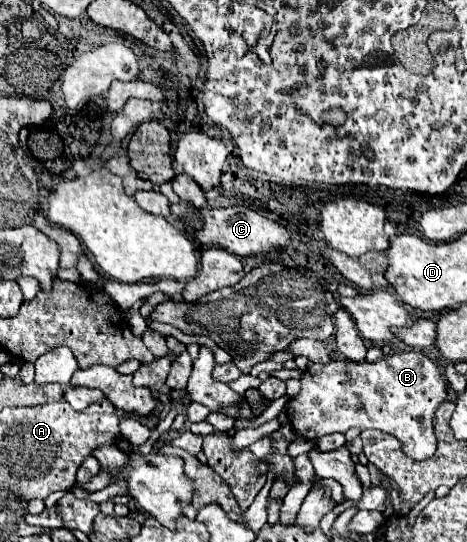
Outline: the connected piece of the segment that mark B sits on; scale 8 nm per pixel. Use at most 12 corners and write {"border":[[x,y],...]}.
{"border":[[423,351],[313,363],[287,405],[311,441],[351,427],[437,451],[447,383]]}

